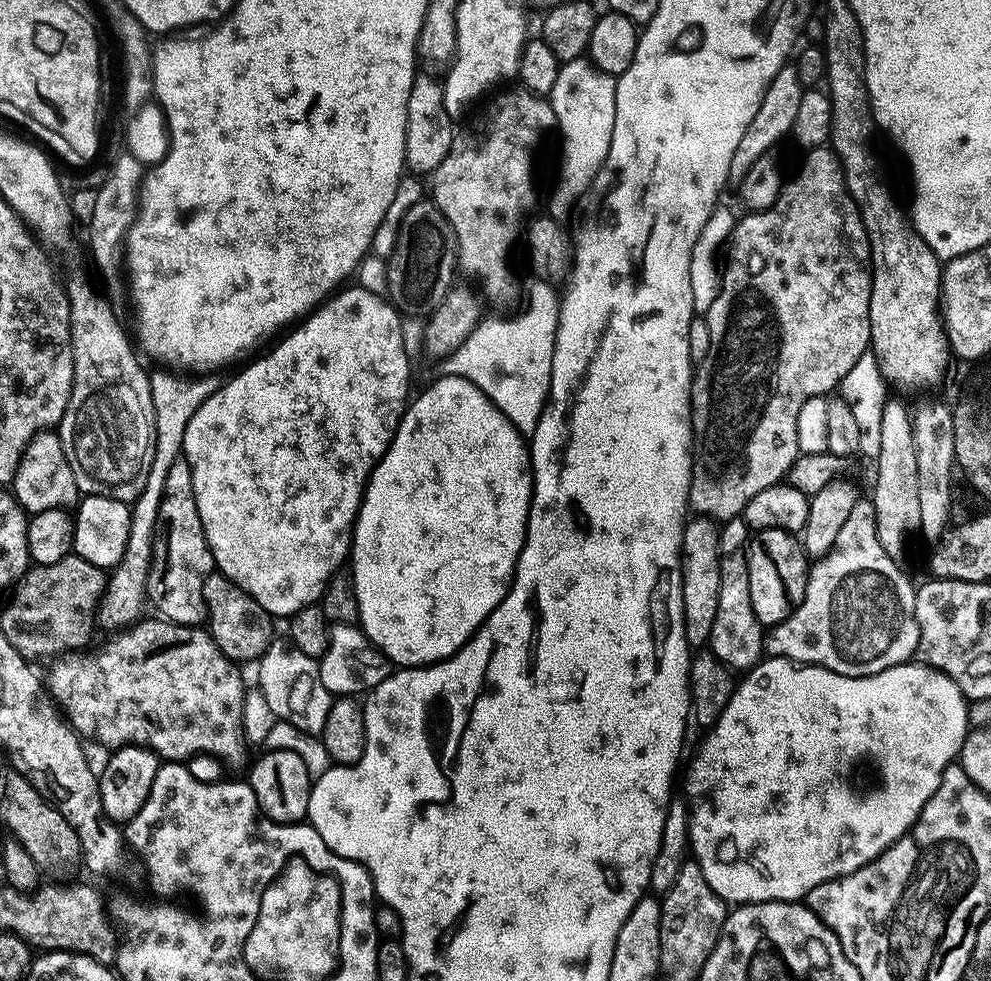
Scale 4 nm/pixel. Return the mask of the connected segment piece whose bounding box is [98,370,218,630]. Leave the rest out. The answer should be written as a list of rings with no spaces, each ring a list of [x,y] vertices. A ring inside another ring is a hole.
[[[168,370],[156,371],[160,372],[153,371],[150,376],[154,402],[154,434],[156,435],[154,462],[150,462],[150,474],[146,478],[146,486],[142,494],[131,505],[130,538],[126,542],[126,550],[122,558],[116,563],[115,568],[111,569],[108,576],[108,587],[105,589],[98,613],[99,619],[103,623],[105,620],[112,630],[131,625],[143,613],[140,611],[143,610],[144,604],[146,608],[148,571],[152,561],[152,540],[156,537],[158,506],[164,497],[166,474],[170,474],[170,466],[174,466],[174,462],[181,459],[186,426],[190,418],[194,418],[194,410],[198,410],[198,406],[202,406],[202,402],[206,402],[206,398],[210,398],[210,394],[218,387],[217,381],[212,381],[215,380],[212,378],[185,378],[183,375],[173,374]]]

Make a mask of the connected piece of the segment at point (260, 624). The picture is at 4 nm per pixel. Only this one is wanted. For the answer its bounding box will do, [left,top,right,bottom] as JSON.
[204,570,273,662]

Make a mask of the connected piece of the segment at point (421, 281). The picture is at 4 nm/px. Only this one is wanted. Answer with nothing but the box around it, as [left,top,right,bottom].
[386,199,442,317]

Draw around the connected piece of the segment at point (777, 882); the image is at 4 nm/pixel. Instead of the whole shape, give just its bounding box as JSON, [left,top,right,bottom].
[683,656,970,905]

